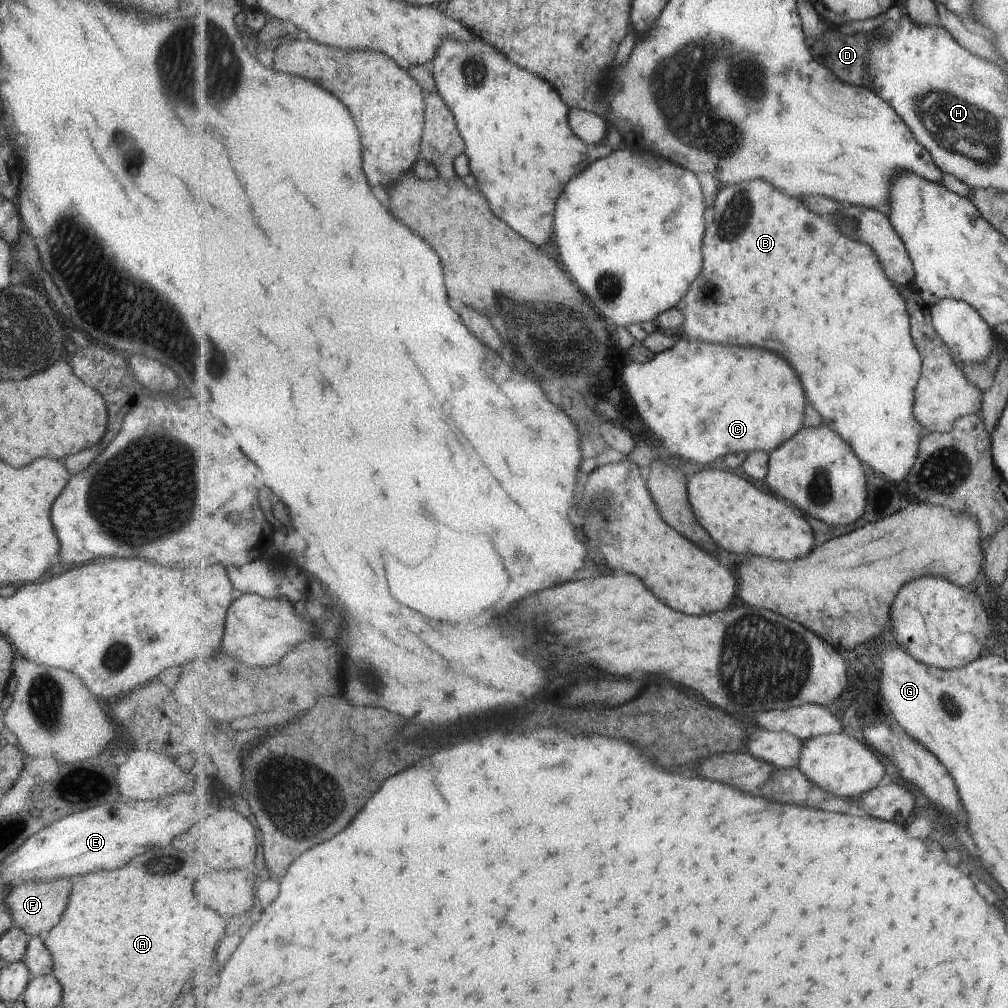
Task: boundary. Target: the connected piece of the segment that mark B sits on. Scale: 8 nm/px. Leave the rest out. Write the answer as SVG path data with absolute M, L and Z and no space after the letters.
M753 180L735 186L721 188L715 204L715 226L707 230L711 240L703 242L703 258L705 266L699 274L699 280L691 285L690 291L676 307L685 315L683 332L691 339L699 339L708 343L731 342L737 346L759 346L759 348L773 348L773 352L781 354L793 368L799 372L803 380L803 388L807 388L807 400L815 406L823 420L823 424L835 429L854 448L858 457L873 473L887 476L895 482L905 484L910 472L914 470L919 456L919 447L926 434L924 426L915 418L916 392L922 379L922 355L909 332L910 316L907 314L906 300L897 292L897 288L887 278L883 266L875 256L876 252L868 245L852 238L847 238L839 232L837 224L813 214L805 204L797 198L791 198L779 190L775 190L767 180Z

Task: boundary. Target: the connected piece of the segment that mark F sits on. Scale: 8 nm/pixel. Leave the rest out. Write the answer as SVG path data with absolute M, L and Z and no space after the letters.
M58 878L48 881L25 881L11 887L3 904L9 909L12 926L30 936L43 936L59 922L61 913L67 908L69 889L73 878Z

